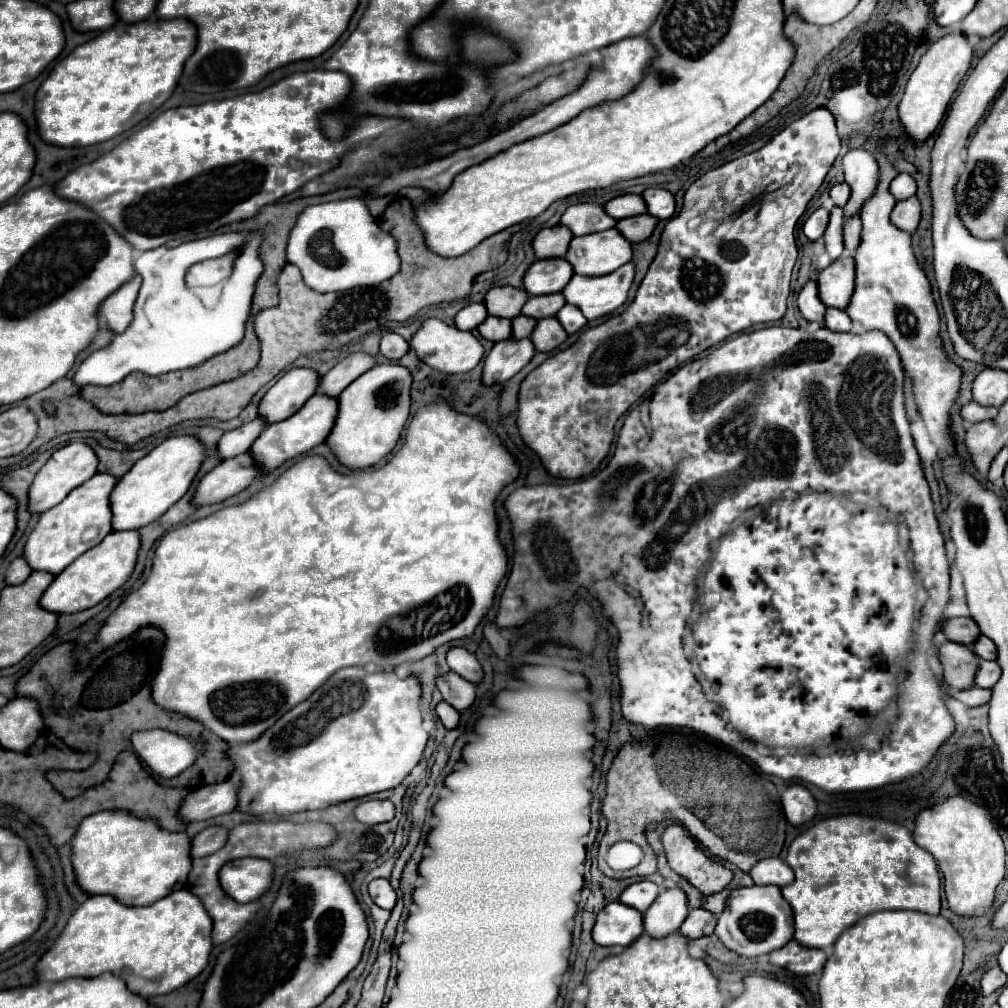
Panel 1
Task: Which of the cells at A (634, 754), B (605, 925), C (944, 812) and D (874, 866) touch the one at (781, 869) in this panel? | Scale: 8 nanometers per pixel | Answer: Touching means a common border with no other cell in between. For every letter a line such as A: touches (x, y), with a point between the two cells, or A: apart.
A: touches (762, 859)
B: apart
C: apart
D: touches (792, 871)

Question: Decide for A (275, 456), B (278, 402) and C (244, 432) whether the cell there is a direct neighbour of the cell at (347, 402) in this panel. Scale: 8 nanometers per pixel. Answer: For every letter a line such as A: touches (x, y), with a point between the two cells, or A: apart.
A: touches (335, 421)
B: apart
C: apart

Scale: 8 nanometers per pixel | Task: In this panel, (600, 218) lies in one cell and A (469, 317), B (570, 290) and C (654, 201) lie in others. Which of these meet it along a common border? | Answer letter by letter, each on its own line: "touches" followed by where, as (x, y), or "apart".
A: apart
B: apart
C: apart

